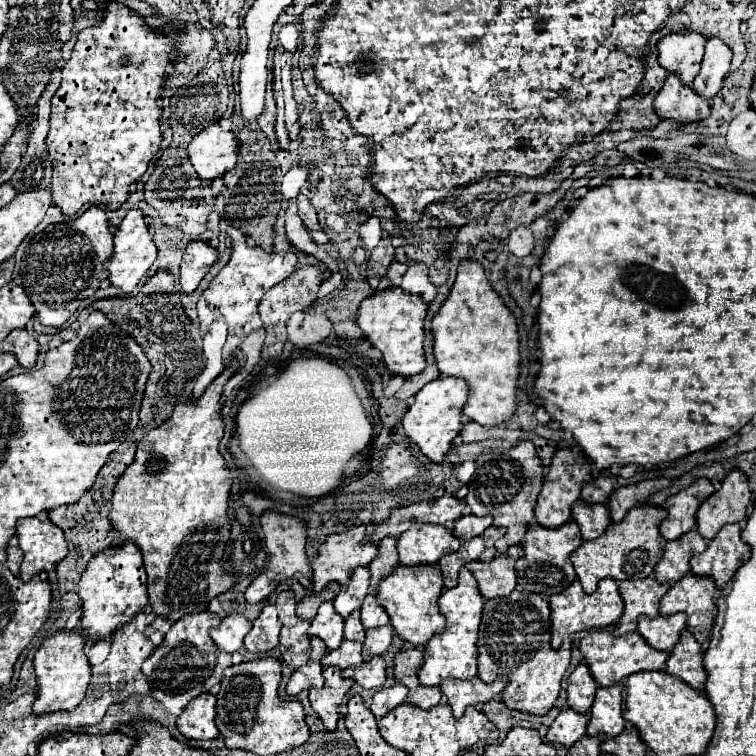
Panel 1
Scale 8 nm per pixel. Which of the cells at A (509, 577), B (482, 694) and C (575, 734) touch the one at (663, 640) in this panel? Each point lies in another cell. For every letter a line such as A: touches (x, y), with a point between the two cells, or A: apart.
A: apart
B: apart
C: apart

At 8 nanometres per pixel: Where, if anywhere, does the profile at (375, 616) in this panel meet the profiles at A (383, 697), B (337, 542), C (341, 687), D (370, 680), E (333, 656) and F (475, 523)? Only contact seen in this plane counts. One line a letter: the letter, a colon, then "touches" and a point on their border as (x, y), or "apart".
A: apart
B: apart
C: apart
D: apart
E: apart
F: apart

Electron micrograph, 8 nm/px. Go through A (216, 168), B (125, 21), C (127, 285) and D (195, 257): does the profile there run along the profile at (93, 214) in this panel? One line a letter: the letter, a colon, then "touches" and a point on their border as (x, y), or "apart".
A: apart
B: touches (85, 208)
C: touches (109, 257)
D: apart

